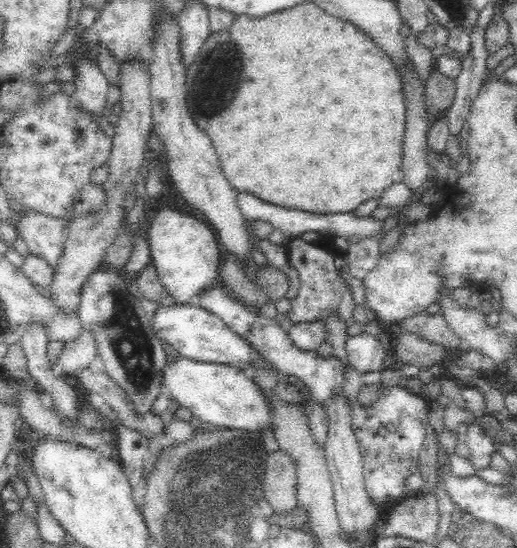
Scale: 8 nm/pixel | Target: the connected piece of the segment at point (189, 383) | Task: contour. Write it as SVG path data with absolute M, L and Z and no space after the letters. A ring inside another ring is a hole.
M177 356L172 362L167 361L167 366L163 368L163 391L167 392L171 399L174 398L179 406L187 407L202 422L210 422L214 427L238 429L260 434L263 430L269 430L274 426L269 399L265 397L263 389L251 380L249 373L240 371L229 364L199 362Z

